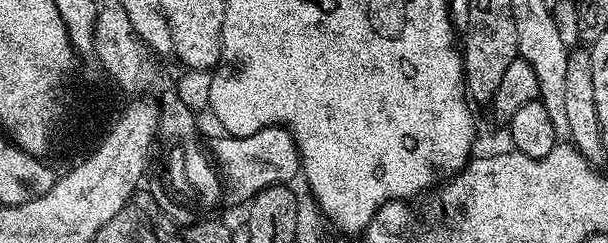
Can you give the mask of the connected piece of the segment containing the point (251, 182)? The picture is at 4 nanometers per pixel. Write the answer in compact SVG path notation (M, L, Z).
M267 126L245 137L219 135L209 146L209 153L220 170L226 198L243 203L271 185L290 184L301 171L299 151L284 126Z

